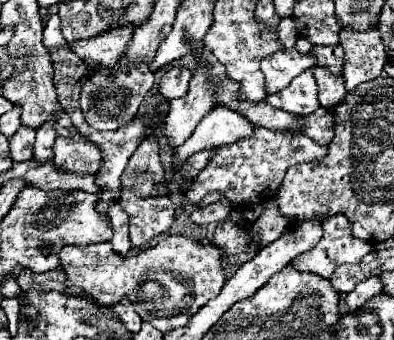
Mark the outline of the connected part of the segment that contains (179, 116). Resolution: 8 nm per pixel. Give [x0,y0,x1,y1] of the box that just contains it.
[164,65,214,149]

